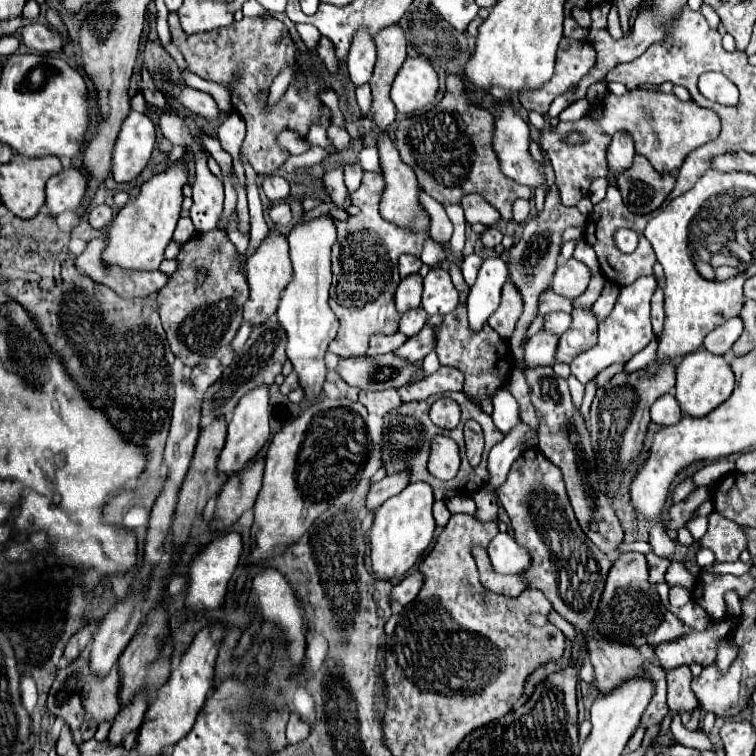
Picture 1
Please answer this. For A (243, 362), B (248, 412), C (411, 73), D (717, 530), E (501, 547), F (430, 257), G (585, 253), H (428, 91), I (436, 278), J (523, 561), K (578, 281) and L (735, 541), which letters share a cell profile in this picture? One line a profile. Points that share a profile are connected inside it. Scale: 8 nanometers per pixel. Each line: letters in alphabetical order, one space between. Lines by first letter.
A
B
C H
D L
E J
F
G
I
K

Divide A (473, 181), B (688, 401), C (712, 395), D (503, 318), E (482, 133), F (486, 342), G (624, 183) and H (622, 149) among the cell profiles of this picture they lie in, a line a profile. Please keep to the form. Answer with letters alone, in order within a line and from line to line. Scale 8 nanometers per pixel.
A E
B C
D
F
G
H

